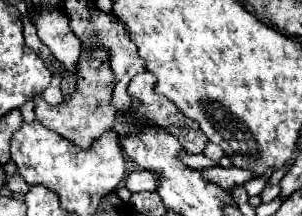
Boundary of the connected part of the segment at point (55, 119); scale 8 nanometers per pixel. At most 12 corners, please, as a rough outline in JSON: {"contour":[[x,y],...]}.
{"contour":[[105,48],[83,50],[71,100],[35,98],[37,120],[77,148],[113,130],[115,76]]}

